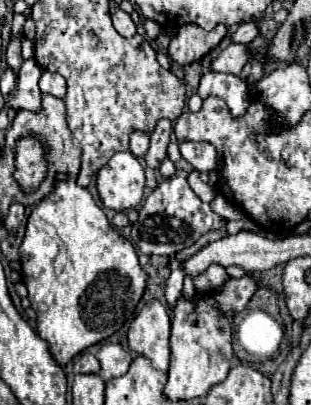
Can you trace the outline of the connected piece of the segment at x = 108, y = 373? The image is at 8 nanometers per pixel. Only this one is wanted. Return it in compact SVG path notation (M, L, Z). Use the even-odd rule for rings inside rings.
M104 344L98 354L96 354L102 370L100 370L100 376L104 380L110 380L110 378L116 378L116 376L122 376L128 372L130 364L132 364L132 356L128 350L124 350L120 344Z

